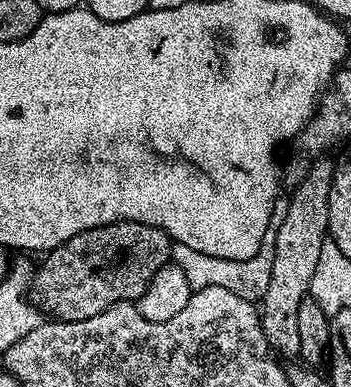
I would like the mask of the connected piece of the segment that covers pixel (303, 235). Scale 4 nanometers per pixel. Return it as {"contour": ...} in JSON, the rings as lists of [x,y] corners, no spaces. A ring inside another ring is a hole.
{"contour":[[[319,157],[303,175],[295,187],[291,200],[285,203],[287,212],[274,228],[275,253],[273,273],[269,275],[269,289],[261,300],[261,318],[267,346],[272,352],[283,355],[299,355],[301,337],[297,334],[297,312],[301,301],[308,298],[313,273],[317,273],[317,261],[321,258],[321,245],[329,239],[329,193],[335,176],[334,158]]]}

